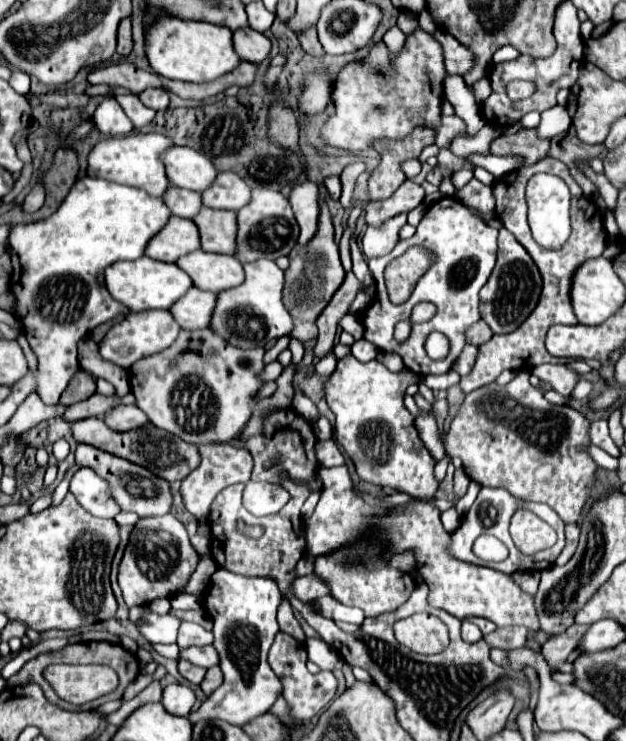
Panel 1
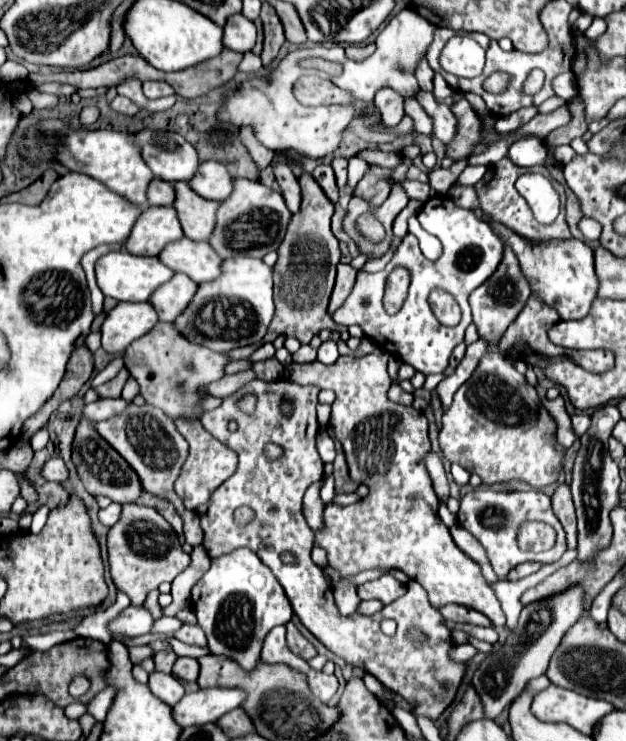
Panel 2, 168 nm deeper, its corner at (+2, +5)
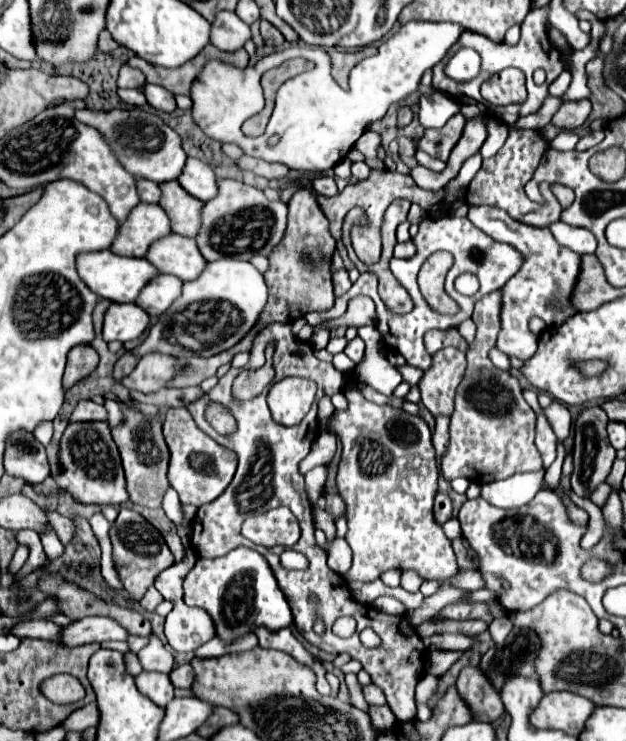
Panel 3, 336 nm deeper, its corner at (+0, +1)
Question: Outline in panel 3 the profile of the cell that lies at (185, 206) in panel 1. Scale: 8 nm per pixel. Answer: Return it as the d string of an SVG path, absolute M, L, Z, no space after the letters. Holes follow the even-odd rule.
M138 179L138 195L144 203L158 203L160 201L160 187L154 181L148 179Z

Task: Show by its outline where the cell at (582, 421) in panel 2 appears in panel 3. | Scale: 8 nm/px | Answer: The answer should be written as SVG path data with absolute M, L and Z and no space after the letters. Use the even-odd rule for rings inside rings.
M554 401L548 409L544 409L544 413L550 415L550 423L552 423L554 433L558 435L560 441L564 441L570 435L570 429L572 429L572 417L570 417L568 407Z

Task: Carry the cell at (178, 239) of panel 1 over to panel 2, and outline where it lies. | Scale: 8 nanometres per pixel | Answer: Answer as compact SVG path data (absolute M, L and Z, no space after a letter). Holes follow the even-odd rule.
M146 207L124 247L132 255L158 255L166 243L184 237L174 207Z

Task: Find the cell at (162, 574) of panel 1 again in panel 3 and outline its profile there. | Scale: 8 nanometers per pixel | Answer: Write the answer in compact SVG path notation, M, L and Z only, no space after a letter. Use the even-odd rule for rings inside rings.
M122 507L118 513L118 519L114 521L110 529L110 539L114 547L114 565L120 575L120 581L124 583L124 589L130 593L134 601L140 601L150 585L154 585L154 579L174 565L174 555L168 549L164 537L156 527L152 527L138 511Z

